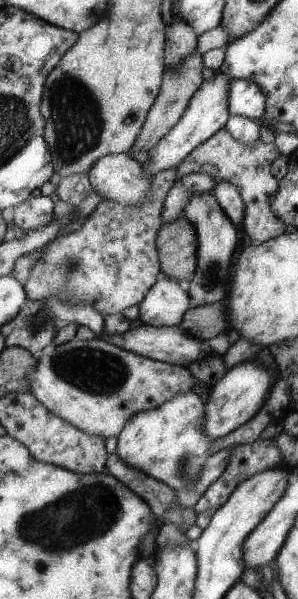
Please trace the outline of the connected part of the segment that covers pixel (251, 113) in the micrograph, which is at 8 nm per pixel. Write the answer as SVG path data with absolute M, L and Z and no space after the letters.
M231 79L229 83L229 103L227 103L229 114L261 122L266 99L262 90L255 83L245 79Z

